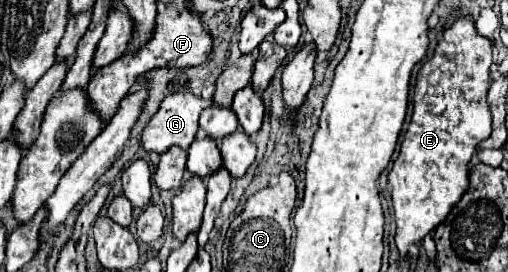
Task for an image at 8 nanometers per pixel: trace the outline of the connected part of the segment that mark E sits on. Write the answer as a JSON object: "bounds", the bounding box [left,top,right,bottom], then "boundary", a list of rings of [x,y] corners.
{"bounds":[388,16,492,256],"boundary":[[[462,16],[444,30],[432,60],[418,72],[412,120],[388,174],[400,256],[408,254],[410,244],[418,244],[430,234],[466,192],[468,162],[476,146],[492,132],[492,114],[486,102],[492,60],[490,40],[476,32],[470,16]]]}

